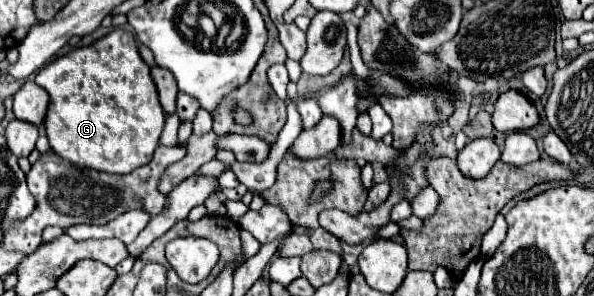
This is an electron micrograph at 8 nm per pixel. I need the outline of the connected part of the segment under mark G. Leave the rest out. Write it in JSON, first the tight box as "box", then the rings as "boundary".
{"box":[34,29,166,175],"boundary":[[[114,29],[112,33],[104,35],[102,39],[98,39],[88,47],[72,49],[70,53],[42,67],[36,73],[34,81],[42,89],[46,89],[50,95],[44,129],[46,129],[50,147],[62,159],[80,167],[92,167],[96,171],[120,173],[120,175],[150,163],[154,149],[158,147],[166,115],[160,107],[158,91],[150,77],[150,67],[142,61],[136,47],[136,37],[130,35],[130,31]]]}

